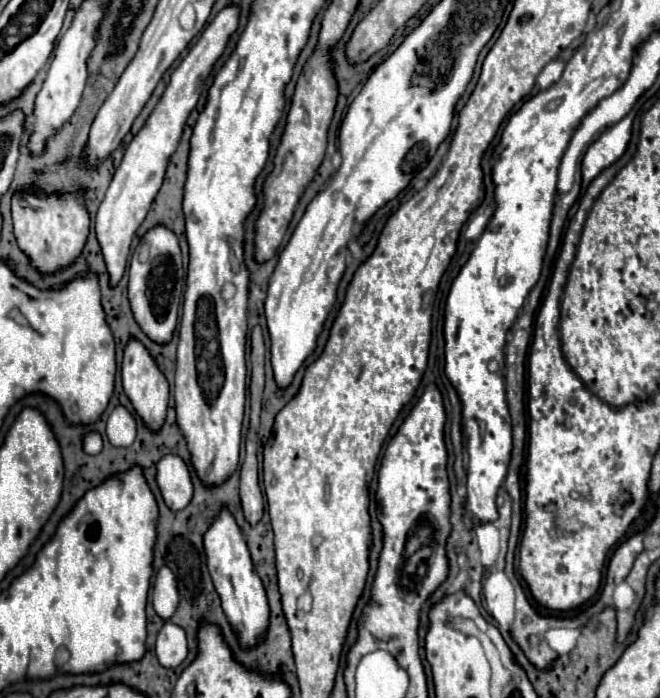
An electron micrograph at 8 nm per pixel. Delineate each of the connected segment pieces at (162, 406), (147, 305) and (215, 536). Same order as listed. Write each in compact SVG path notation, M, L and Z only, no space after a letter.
M135 336L129 338L129 344L125 348L125 356L123 356L123 364L121 364L121 376L123 376L123 390L129 396L129 400L133 402L137 414L145 420L145 424L149 428L157 430L163 424L163 418L165 418L165 412L167 412L169 382L163 376L163 372L159 370L159 364L151 356L151 352Z
M157 224L141 238L141 244L135 248L129 264L129 302L137 324L151 340L161 344L171 340L171 334L177 324L183 282L185 270L179 240L175 232L169 230L165 224Z
M227 508L219 510L219 514L213 518L211 526L203 536L203 546L207 554L207 568L215 584L215 590L221 596L221 606L225 610L225 616L229 618L231 626L237 630L241 646L243 648L255 646L261 640L269 620L267 596L265 596L263 582L253 566L245 534L239 528L235 516Z

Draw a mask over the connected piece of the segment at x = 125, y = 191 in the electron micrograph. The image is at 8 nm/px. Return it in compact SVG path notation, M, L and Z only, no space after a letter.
M227 6L227 10L221 10L213 18L213 22L203 30L197 44L189 50L189 54L183 58L183 62L171 74L171 80L169 80L161 100L157 102L155 110L149 114L145 126L135 134L131 144L125 148L123 160L121 160L119 168L115 170L113 182L111 182L107 196L101 202L97 218L95 218L97 240L101 244L105 262L107 262L107 270L111 274L111 284L117 284L125 272L131 240L133 240L137 228L141 226L141 222L145 220L145 214L147 214L155 194L161 188L165 170L169 166L169 158L173 156L173 152L179 146L187 116L195 108L195 104L201 96L205 78L209 76L217 58L223 54L225 44L227 44L229 36L237 30L237 26L239 26L239 10L235 10L235 6Z

